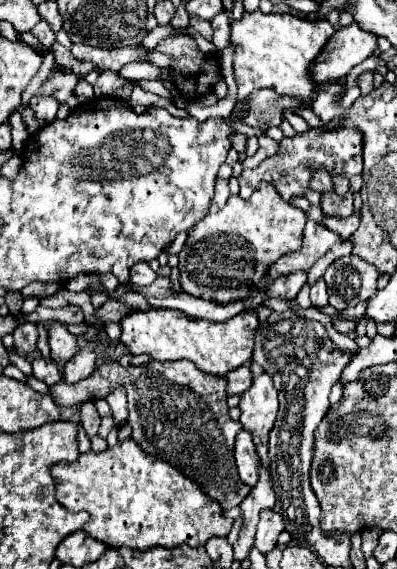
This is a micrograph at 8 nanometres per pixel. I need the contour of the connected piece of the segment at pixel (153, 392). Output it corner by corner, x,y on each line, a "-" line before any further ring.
152,360
150,364
138,368
122,368
118,362
104,362
92,376
76,384
60,380
50,390
58,406
76,406
86,400
105,398
120,386
128,392
128,402
132,406
130,418
138,416
138,420
128,422
132,424
132,438
144,452
162,458
184,476
192,478
204,494
220,504
224,512
236,506
236,498
244,500
248,496
250,486
240,480
234,462
234,440
242,426
228,416
224,376
206,374
190,360

